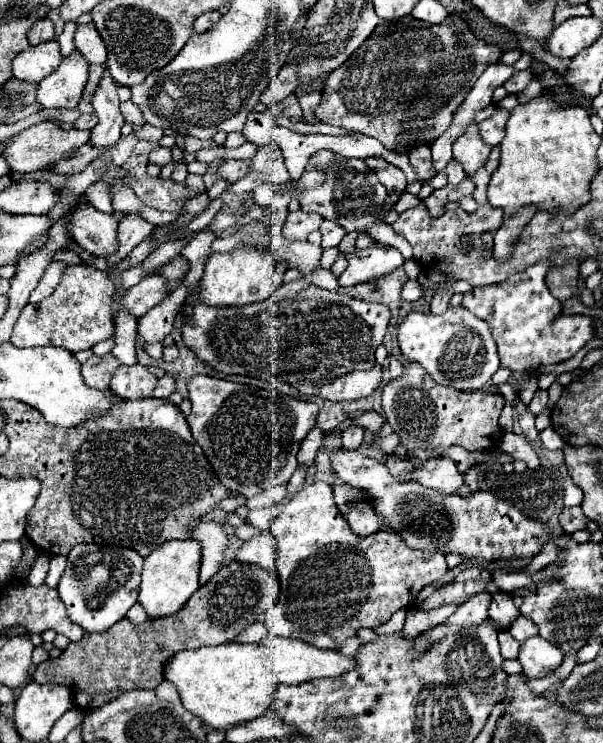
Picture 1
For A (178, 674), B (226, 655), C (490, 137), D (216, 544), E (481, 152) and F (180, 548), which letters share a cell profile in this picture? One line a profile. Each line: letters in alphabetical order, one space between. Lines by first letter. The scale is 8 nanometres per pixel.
A B
C
D
E
F

